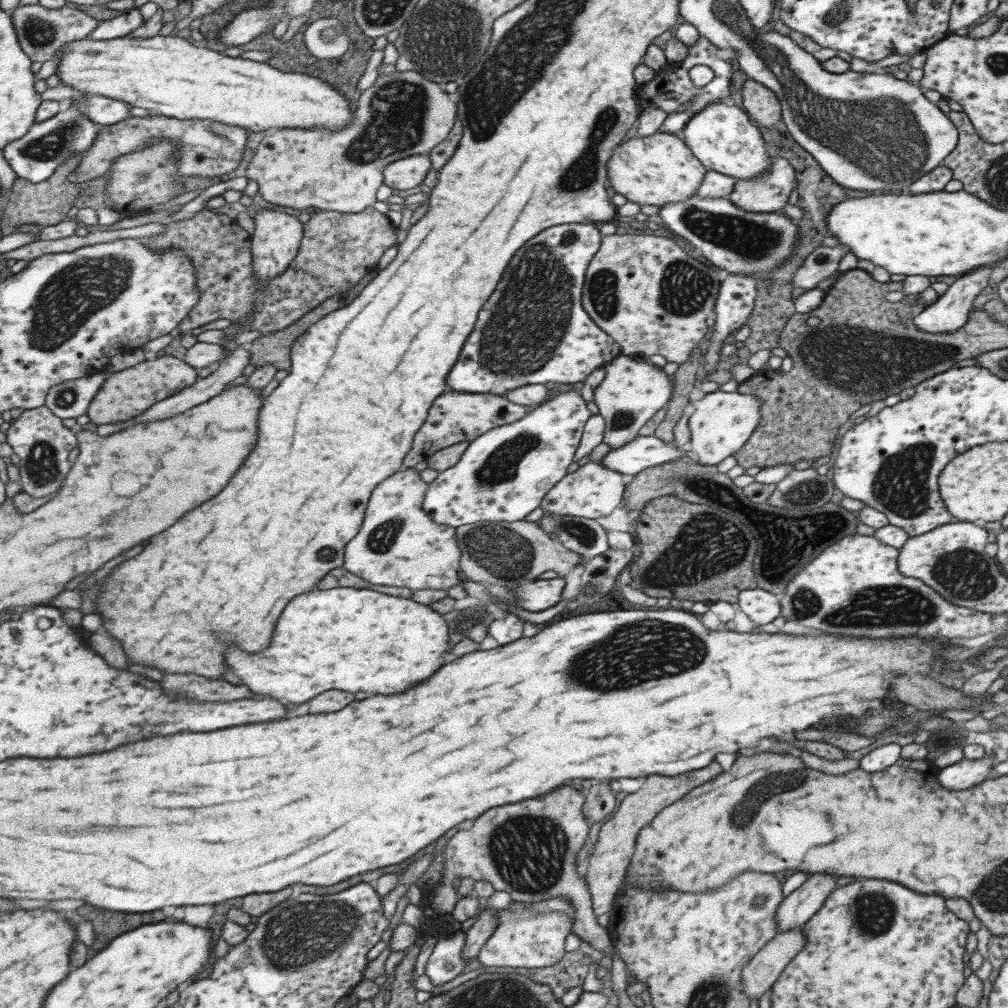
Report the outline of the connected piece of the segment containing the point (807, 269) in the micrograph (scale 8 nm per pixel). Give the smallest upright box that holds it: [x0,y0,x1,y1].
[791,244,848,289]

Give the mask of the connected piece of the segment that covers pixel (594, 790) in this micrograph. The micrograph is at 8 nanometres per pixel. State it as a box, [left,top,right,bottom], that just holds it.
[581,782,615,826]

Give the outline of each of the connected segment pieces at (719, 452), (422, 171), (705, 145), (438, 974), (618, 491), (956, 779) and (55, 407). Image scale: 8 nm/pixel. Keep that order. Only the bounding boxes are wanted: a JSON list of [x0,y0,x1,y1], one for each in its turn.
[[687,389,762,466],[382,155,432,191],[680,102,771,180],[424,930,465,986],[540,461,623,519],[937,756,995,791],[44,372,108,420]]

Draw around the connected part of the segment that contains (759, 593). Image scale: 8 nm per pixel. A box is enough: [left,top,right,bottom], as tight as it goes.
[735,585,779,626]

